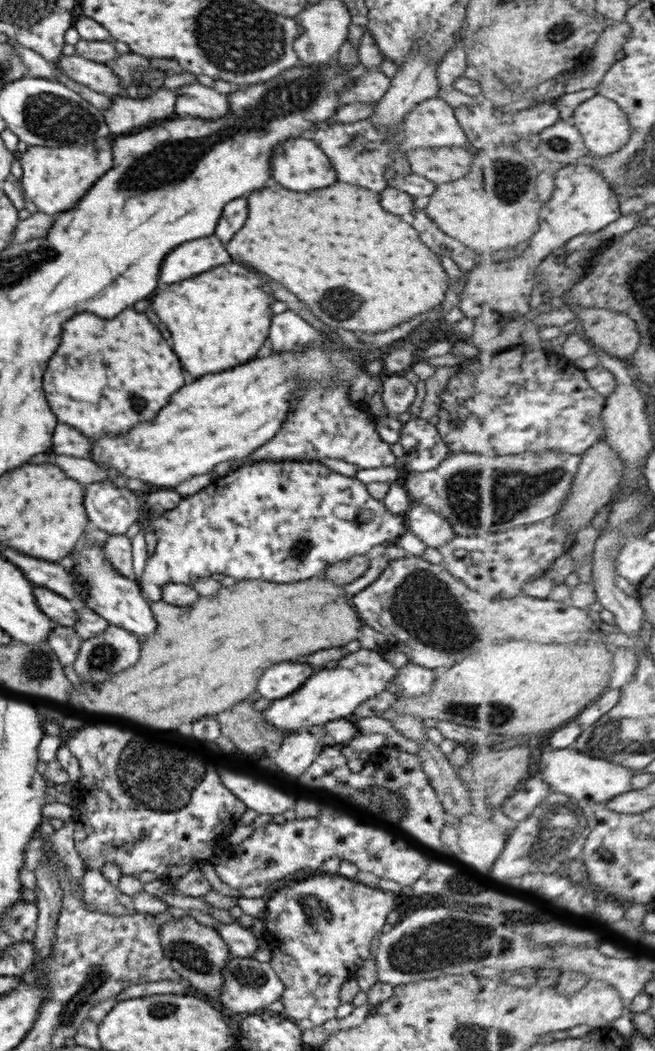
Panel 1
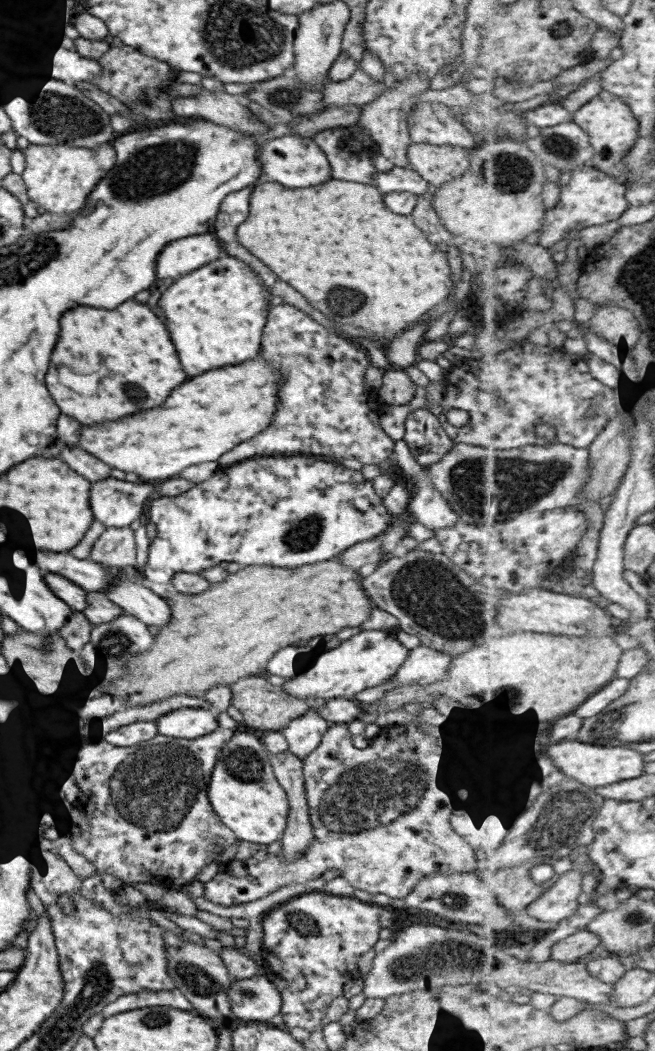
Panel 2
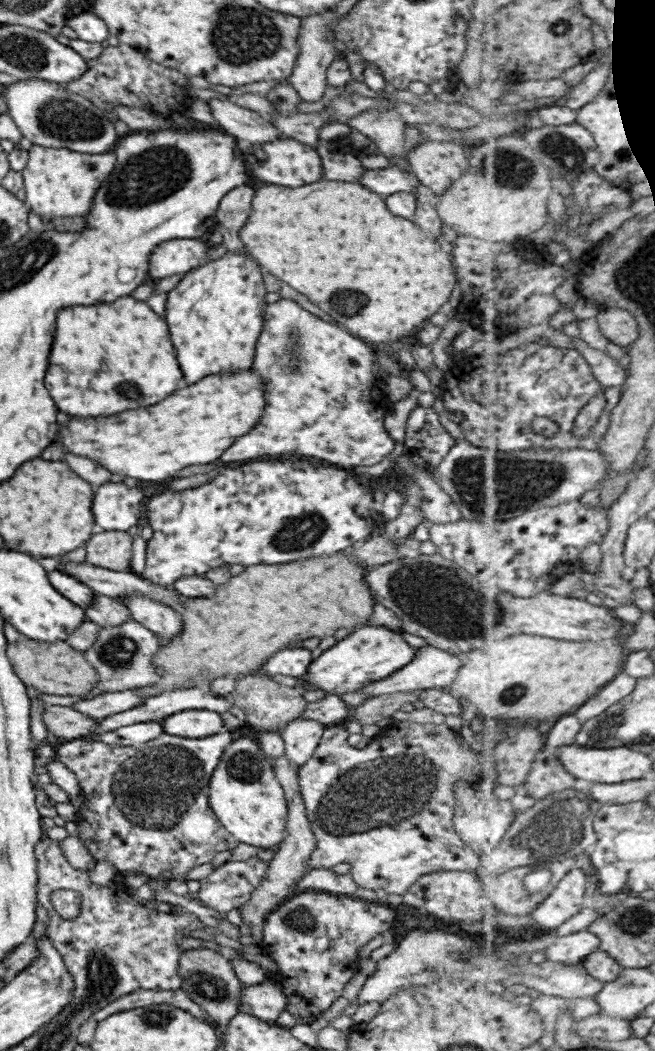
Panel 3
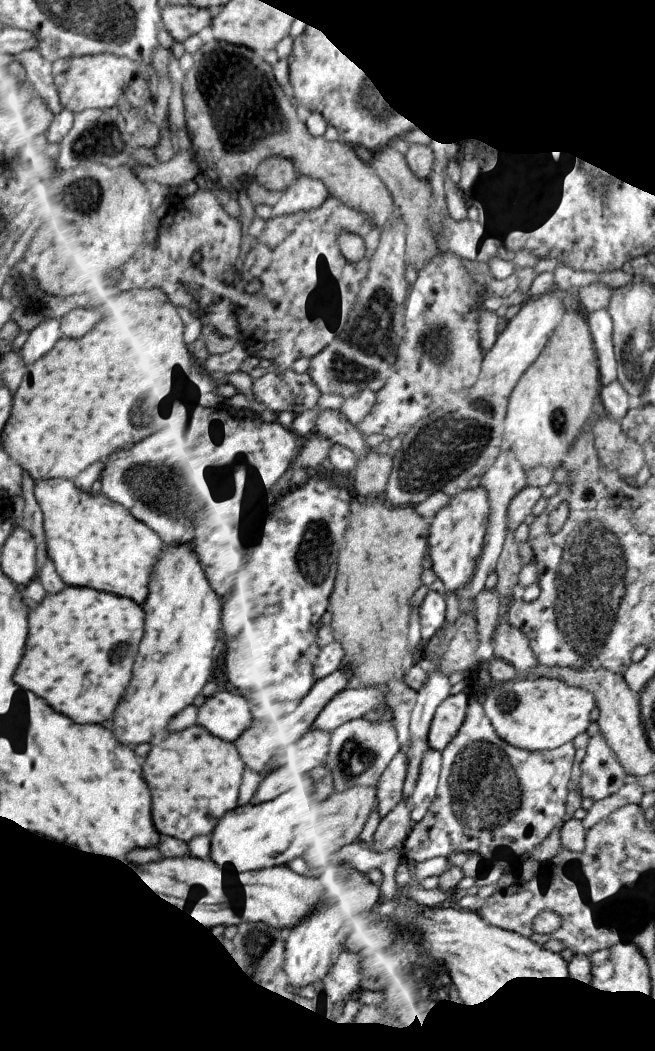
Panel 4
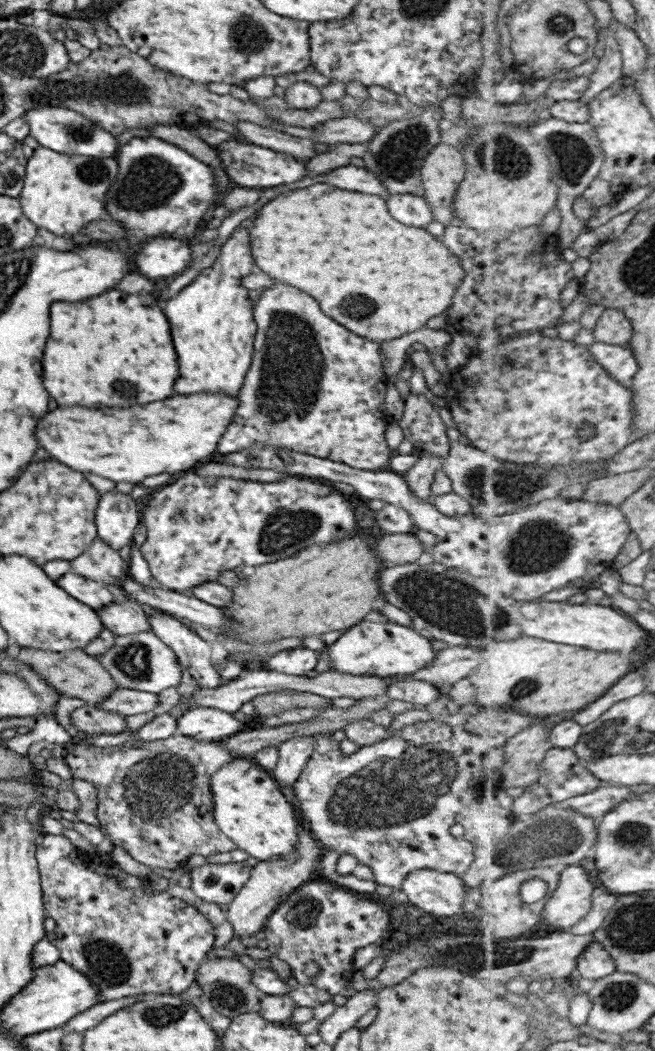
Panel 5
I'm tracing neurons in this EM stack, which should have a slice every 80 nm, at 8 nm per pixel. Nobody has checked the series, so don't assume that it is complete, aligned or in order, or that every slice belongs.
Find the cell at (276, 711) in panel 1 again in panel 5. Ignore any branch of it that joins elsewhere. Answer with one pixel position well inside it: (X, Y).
(374, 648)

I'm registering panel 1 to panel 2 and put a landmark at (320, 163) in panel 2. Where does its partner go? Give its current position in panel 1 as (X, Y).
(319, 166)

